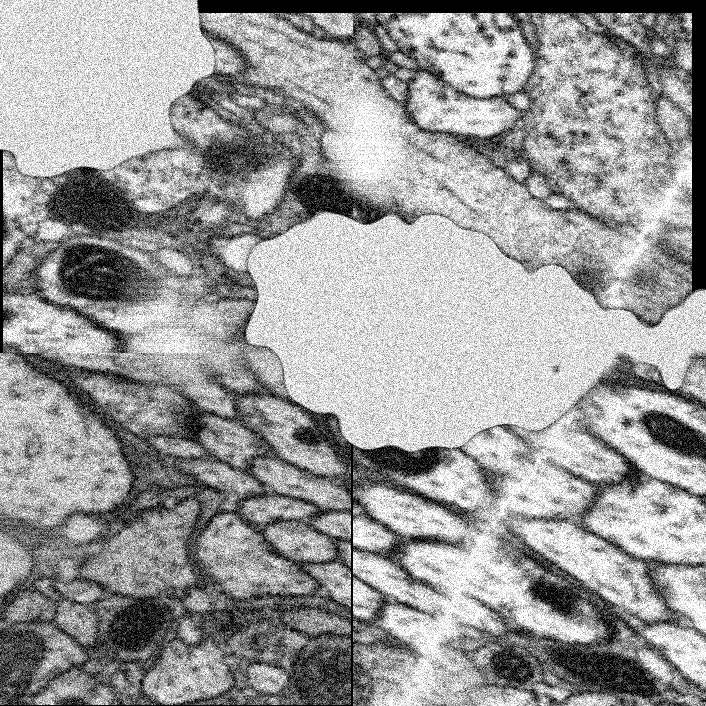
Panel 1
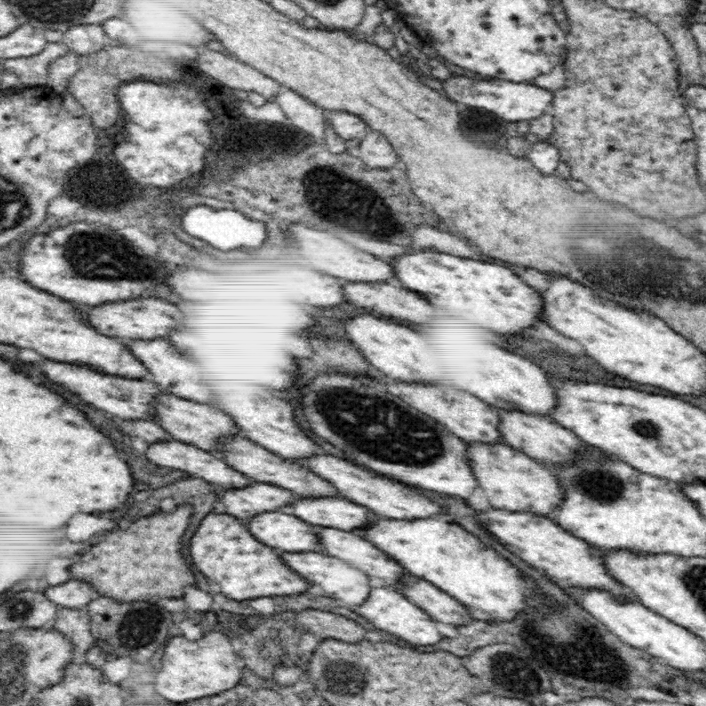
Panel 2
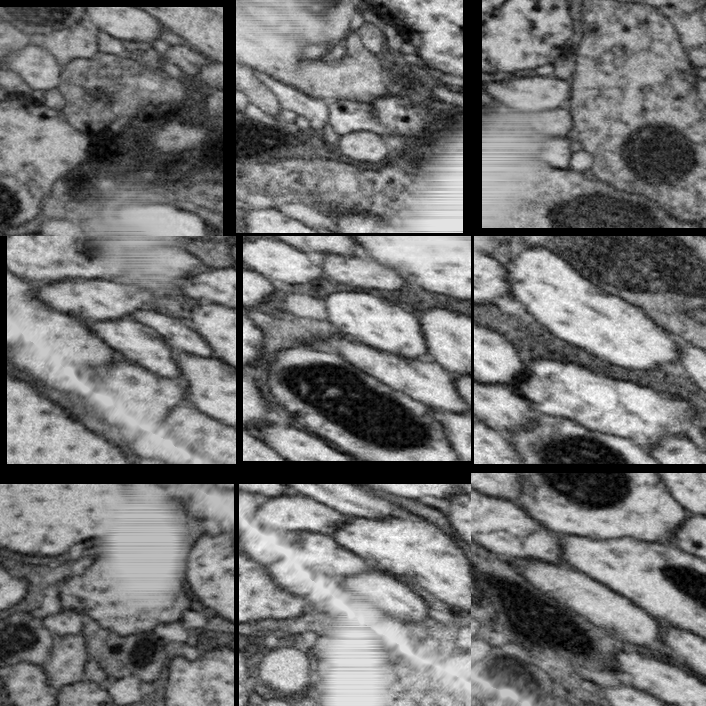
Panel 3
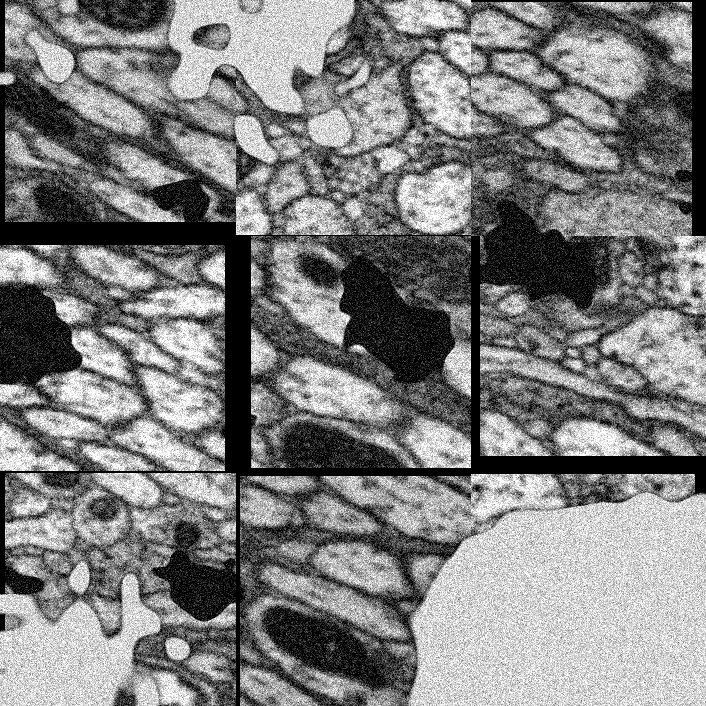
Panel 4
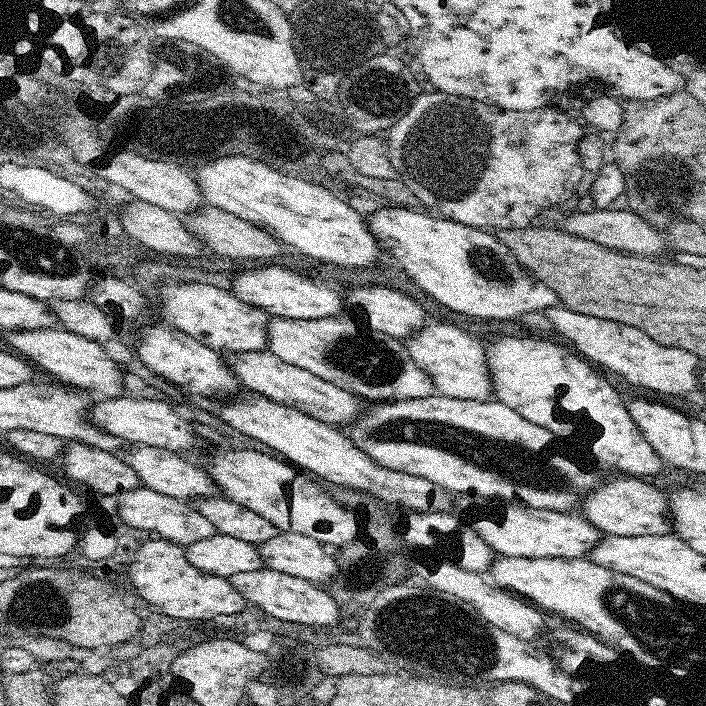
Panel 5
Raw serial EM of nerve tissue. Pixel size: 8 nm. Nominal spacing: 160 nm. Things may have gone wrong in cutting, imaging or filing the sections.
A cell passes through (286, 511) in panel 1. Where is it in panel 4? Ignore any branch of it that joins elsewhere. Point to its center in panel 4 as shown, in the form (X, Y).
(414, 15)

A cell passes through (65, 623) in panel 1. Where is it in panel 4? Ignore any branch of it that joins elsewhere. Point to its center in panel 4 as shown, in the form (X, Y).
(290, 183)

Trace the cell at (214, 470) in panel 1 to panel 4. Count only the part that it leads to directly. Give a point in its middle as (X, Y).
(113, 460)

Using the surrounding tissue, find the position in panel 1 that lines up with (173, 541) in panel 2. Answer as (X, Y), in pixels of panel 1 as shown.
(166, 547)

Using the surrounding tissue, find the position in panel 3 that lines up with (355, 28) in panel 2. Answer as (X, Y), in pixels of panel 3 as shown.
(340, 21)

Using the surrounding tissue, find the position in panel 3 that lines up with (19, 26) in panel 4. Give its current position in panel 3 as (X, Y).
(478, 507)

